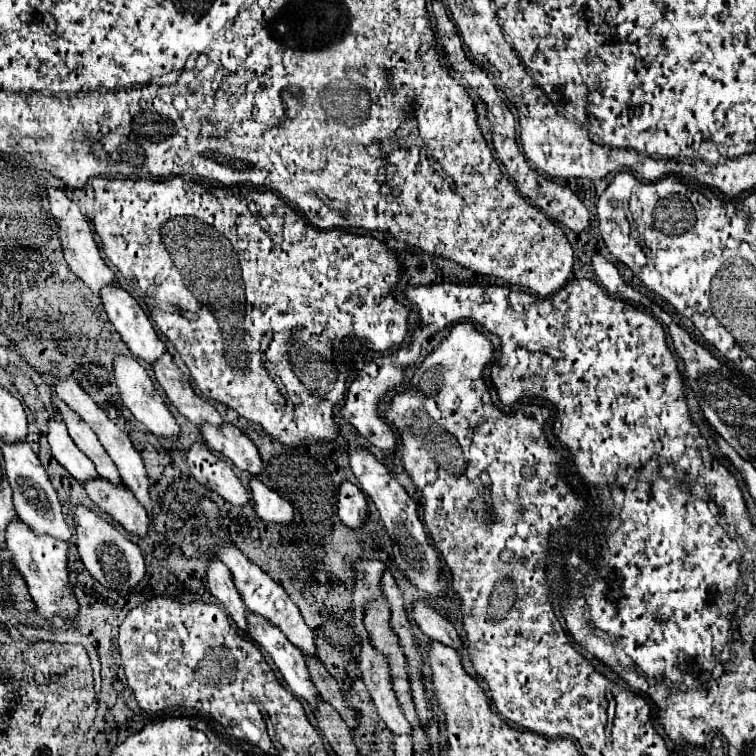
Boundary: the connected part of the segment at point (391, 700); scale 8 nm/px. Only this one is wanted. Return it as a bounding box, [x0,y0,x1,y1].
[359,636,411,734]

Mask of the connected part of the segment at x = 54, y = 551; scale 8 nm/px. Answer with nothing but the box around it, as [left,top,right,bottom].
[5,518,77,620]

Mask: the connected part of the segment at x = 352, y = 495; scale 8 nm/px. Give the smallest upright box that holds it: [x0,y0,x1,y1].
[337,480,367,528]

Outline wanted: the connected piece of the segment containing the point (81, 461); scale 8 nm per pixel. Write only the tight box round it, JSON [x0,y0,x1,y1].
[47,416,97,482]

